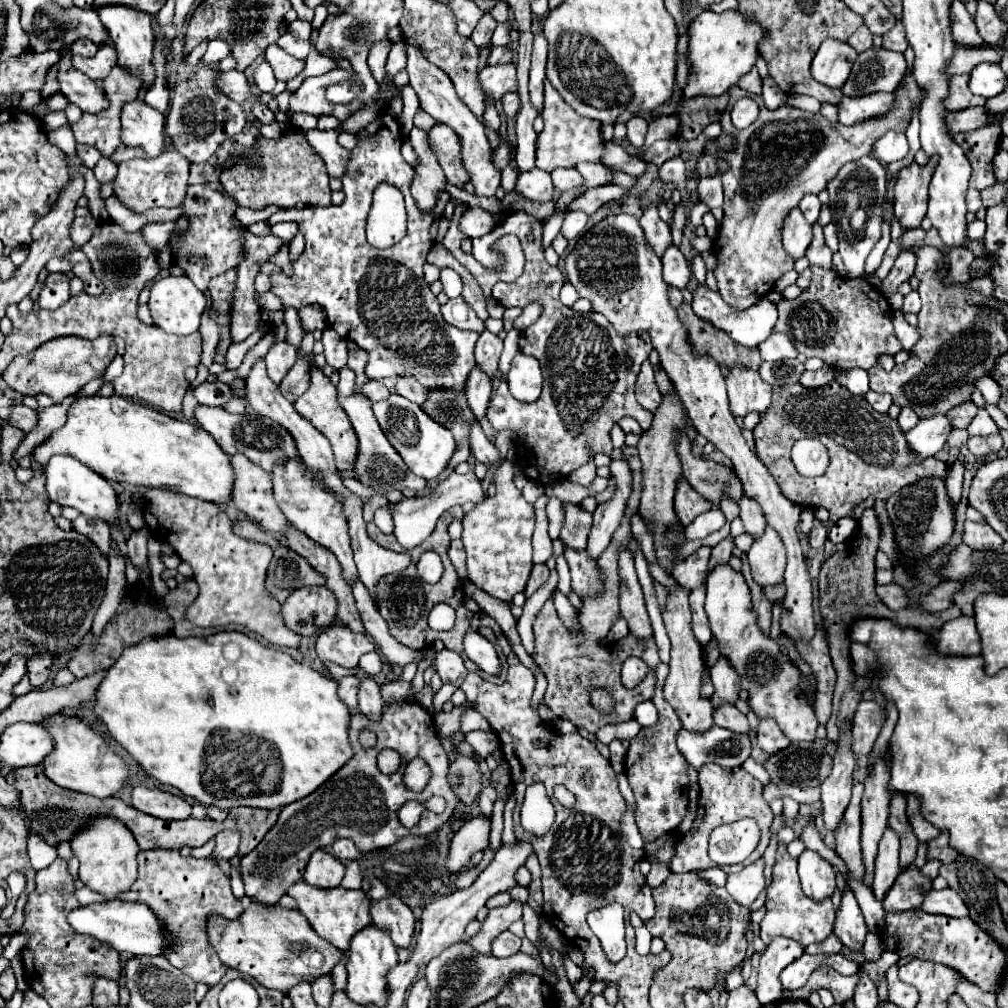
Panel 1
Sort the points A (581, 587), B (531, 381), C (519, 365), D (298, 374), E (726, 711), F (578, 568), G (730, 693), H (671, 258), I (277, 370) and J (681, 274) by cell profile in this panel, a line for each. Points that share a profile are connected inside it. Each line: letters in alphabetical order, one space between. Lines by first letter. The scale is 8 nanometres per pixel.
A F
B C
D
E
G
H J
I

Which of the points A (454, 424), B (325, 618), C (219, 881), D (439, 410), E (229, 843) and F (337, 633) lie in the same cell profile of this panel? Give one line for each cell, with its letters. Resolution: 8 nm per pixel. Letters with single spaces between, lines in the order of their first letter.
A D
B
C
E
F

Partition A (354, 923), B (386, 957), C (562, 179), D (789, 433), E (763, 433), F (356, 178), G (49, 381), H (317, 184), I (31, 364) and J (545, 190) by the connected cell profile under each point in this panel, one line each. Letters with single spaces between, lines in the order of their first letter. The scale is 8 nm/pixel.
A
B
C
D E
F
G I
H
J

